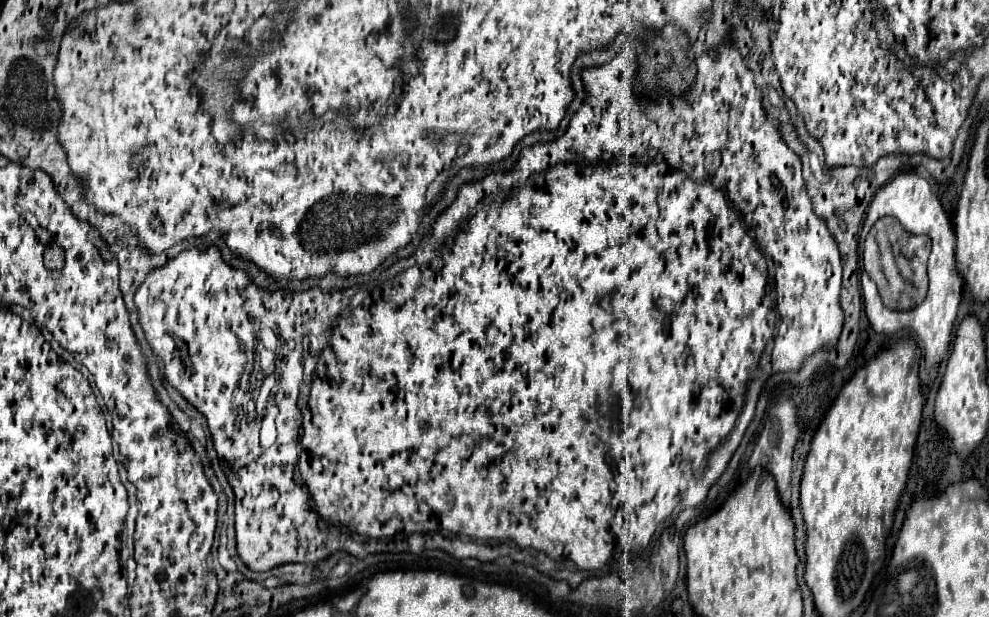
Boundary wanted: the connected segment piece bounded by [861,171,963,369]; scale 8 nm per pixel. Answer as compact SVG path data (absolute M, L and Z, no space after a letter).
M905 171L905 173L895 175L889 183L885 183L877 191L877 195L873 197L873 201L867 209L867 217L865 217L863 231L861 231L861 243L863 243L865 235L869 233L869 227L873 227L873 223L885 215L895 217L907 231L911 231L915 235L927 233L933 239L933 251L931 251L931 259L929 259L929 291L927 291L925 301L919 307L907 309L907 311L891 311L881 303L881 297L879 297L875 283L863 271L861 273L861 287L863 287L863 299L865 299L865 313L867 313L875 333L895 335L901 329L911 329L915 333L919 345L923 347L925 367L931 369L931 367L939 365L943 361L943 357L949 353L951 333L953 333L953 325L957 319L957 309L959 309L961 293L963 293L963 279L955 273L953 223L951 223L949 215L945 213L939 197L931 189L929 181L913 171Z

